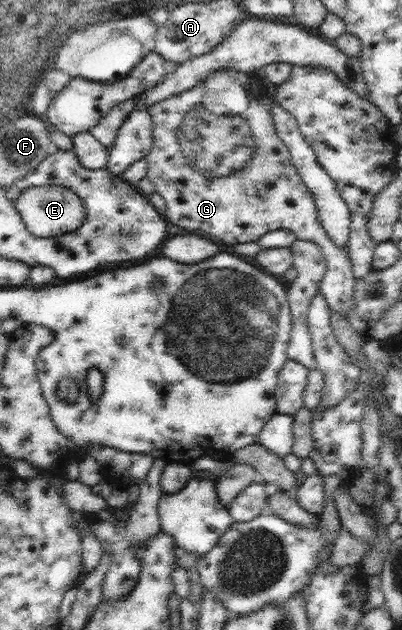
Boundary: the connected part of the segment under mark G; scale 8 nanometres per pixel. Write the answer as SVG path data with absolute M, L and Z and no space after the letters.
M215 71L211 74L208 74L202 81L197 82L193 88L180 94L171 96L167 100L163 100L159 103L151 105L147 111L151 115L153 123L153 144L149 154L147 154L147 172L146 177L153 183L154 189L164 198L166 204L166 212L163 214L165 219L168 222L182 228L186 233L194 233L206 239L217 240L217 242L225 242L225 244L239 244L239 242L255 242L259 240L259 237L263 236L267 232L275 231L276 229L286 229L287 231L292 231L297 239L301 240L310 240L314 242L322 250L322 254L326 258L327 268L321 283L320 293L323 295L323 298L327 301L329 308L333 312L339 312L341 314L348 314L352 308L356 307L356 302L354 299L354 288L356 285L356 278L354 277L354 272L352 271L352 264L350 258L348 257L348 249L339 248L332 240L331 237L327 236L325 230L323 230L322 224L318 219L318 210L317 205L315 204L315 199L311 194L311 191L307 188L307 185L302 181L302 178L299 176L298 170L293 166L293 163L290 159L290 152L287 148L287 145L284 143L284 140L277 134L277 131L274 127L274 122L272 119L272 103L273 97L268 96L265 92L261 92L260 84L257 84L257 77L252 73L252 77L249 78L245 86L245 92L247 94L253 94L253 92L259 92L259 96L249 96L249 98L259 98L259 104L261 108L257 108L255 102L249 102L247 107L246 116L241 116L237 113L228 114L223 116L221 114L216 114L209 112L207 108L203 108L203 102L205 102L205 94L207 90L213 90L213 86L227 86L227 71Z

